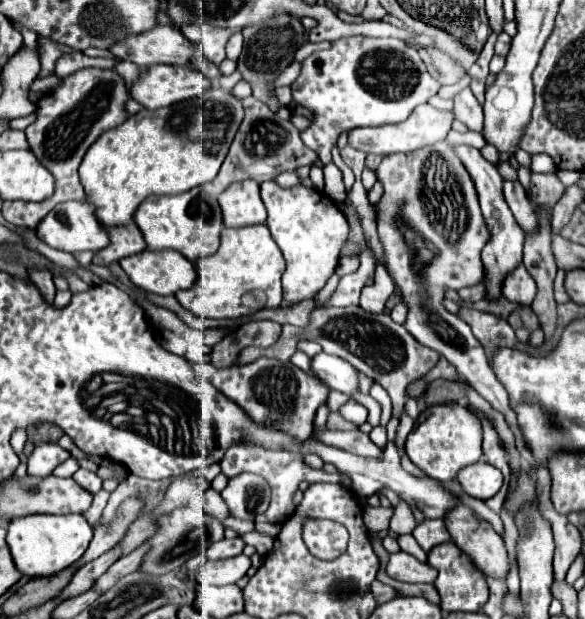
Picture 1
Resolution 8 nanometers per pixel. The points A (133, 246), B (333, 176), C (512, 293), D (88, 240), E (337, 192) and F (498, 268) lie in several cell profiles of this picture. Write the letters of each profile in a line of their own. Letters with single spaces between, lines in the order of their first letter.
A
B E
C
D
F

